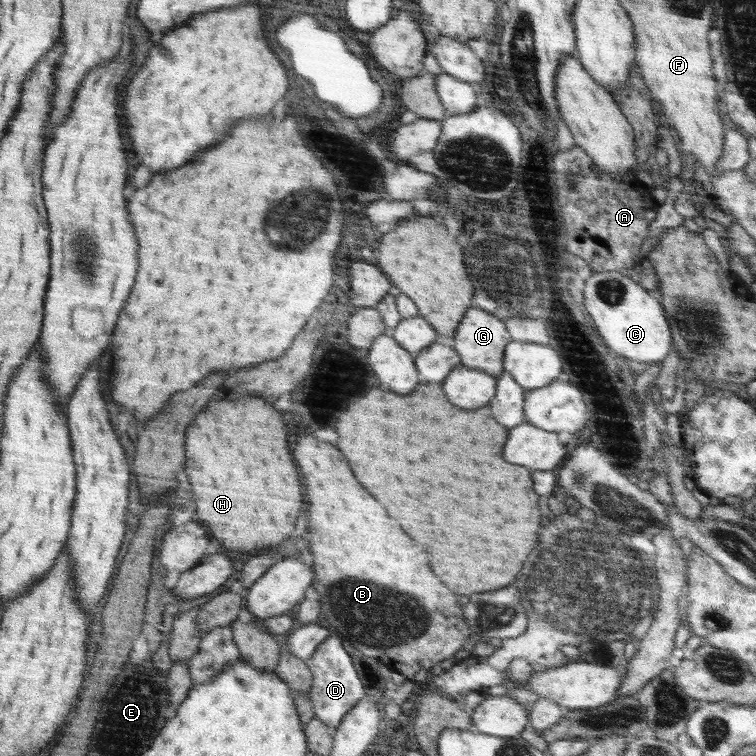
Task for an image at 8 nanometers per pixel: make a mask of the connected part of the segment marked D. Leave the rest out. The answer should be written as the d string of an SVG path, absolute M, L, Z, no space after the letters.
M330 635L325 638L314 651L314 654L305 661L313 676L312 686L309 690L309 698L313 704L313 719L327 725L328 728L336 730L342 723L347 712L365 697L364 685L354 668L352 657L349 655L347 646L342 646L340 638Z

